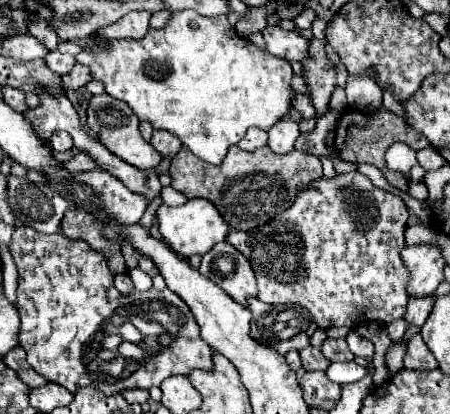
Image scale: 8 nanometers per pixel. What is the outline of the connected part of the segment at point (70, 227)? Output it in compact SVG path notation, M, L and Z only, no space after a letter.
M78 208L68 210L64 220L62 220L62 234L72 238L72 240L84 240L94 250L102 252L108 258L108 266L110 266L112 274L126 272L124 256L120 252L122 242L108 238L104 232L104 224L98 222L92 214L82 212Z

